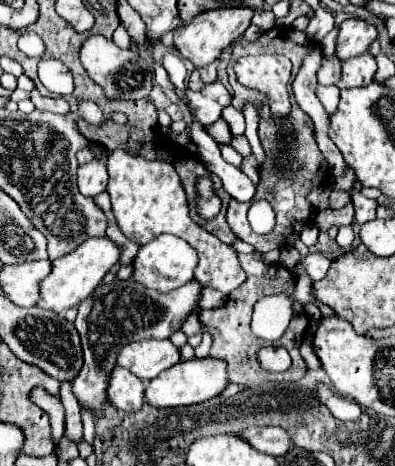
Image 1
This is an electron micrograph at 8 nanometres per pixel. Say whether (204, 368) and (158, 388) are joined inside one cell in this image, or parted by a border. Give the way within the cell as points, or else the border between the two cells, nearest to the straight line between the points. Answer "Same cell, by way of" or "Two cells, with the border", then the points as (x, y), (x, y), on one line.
Same cell, by way of (182, 386)

